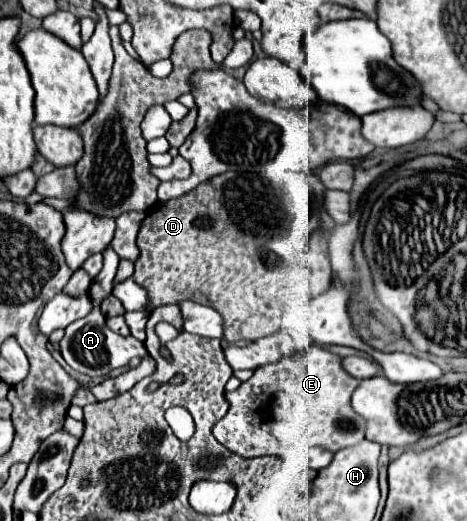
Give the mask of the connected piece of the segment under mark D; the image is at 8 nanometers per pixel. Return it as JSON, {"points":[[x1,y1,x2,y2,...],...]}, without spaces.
{"points":[[225,172,215,176,209,182,203,182,197,186,191,194,185,194,177,200,159,202,153,210,149,210,147,218,141,224,137,246,141,250,139,260,135,262,135,282,141,284,149,292,149,302,153,308,163,304,179,304,183,300,191,300,197,304,205,304,215,308,223,320,225,320,225,340,237,342,237,340,257,340,271,336,279,330,291,330,297,332,299,338,307,338,307,346,299,352,293,352,289,356,301,356,311,344,319,346,351,346,355,350,361,350,369,356,373,356,381,368,383,374,397,384,411,384,411,382,427,382,437,380,443,372,437,364,417,358,413,354,405,352,381,352,369,346,361,340,359,332,353,328,351,316,349,316,349,298,351,298,351,284,353,278,359,278,359,272,355,268,353,260,353,244,357,240,357,226,345,224,343,226,343,242,331,242,331,264,339,266,335,270,347,270,343,276,345,280,337,280,329,292,323,294,323,278,331,278,331,266,323,270,323,248,295,248,293,244,281,244,283,238,289,236,291,220,285,214,285,208,281,204,279,194,273,190,271,182,267,178,261,178,255,172]]}

